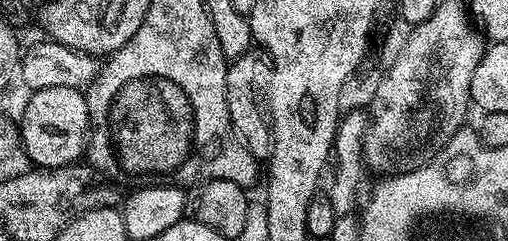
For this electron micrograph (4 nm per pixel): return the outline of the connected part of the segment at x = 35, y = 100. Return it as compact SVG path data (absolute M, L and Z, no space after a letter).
M68 86L35 88L22 112L20 131L22 144L30 156L31 165L39 168L59 168L83 159L90 131L88 102L79 89Z

